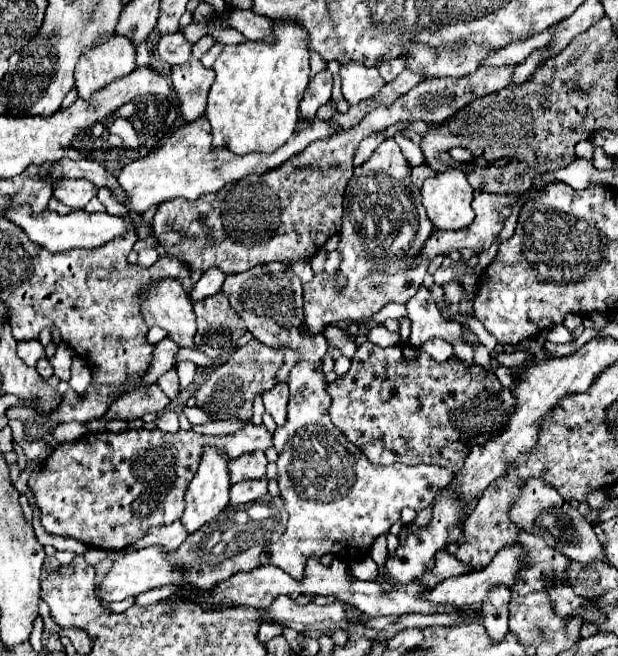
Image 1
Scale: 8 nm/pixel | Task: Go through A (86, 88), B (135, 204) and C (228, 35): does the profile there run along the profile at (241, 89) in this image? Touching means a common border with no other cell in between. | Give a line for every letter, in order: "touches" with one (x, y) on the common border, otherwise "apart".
A: apart
B: touches (247, 152)
C: touches (236, 43)

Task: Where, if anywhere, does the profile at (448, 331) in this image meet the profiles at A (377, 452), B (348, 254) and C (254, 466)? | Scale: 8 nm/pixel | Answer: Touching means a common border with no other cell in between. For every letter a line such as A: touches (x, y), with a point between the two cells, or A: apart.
A: touches (463, 361)
B: touches (414, 295)
C: apart

